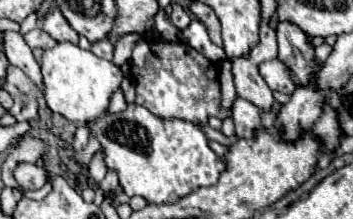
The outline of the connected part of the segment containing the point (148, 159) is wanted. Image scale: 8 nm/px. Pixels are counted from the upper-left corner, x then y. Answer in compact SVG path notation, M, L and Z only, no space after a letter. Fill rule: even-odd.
M128 105L126 111L110 115L106 113L98 121L90 125L94 135L98 137L102 149L106 151L106 165L108 169L116 169L120 175L120 185L128 197L132 195L142 195L146 197L148 203L170 203L176 201L190 191L204 187L204 185L214 185L220 177L220 171L224 169L224 163L220 157L208 147L208 137L194 125L182 119L174 121L164 121L160 117L154 117L146 107L138 105Z

